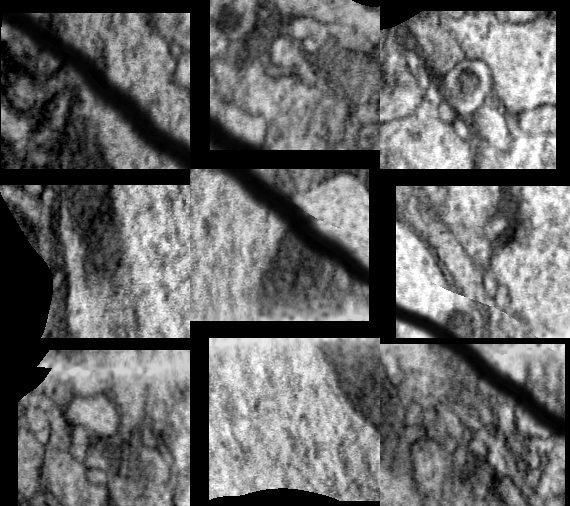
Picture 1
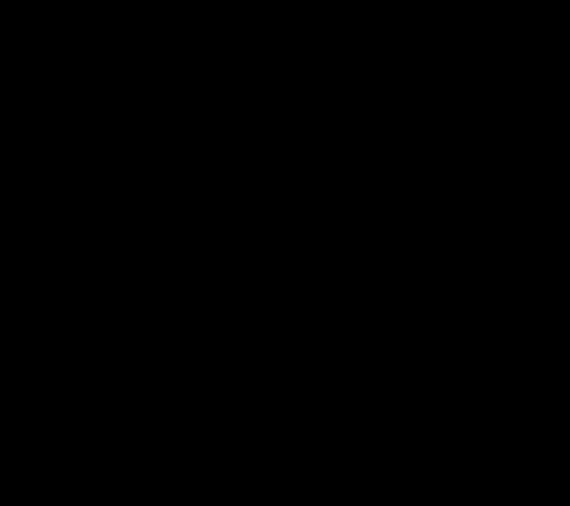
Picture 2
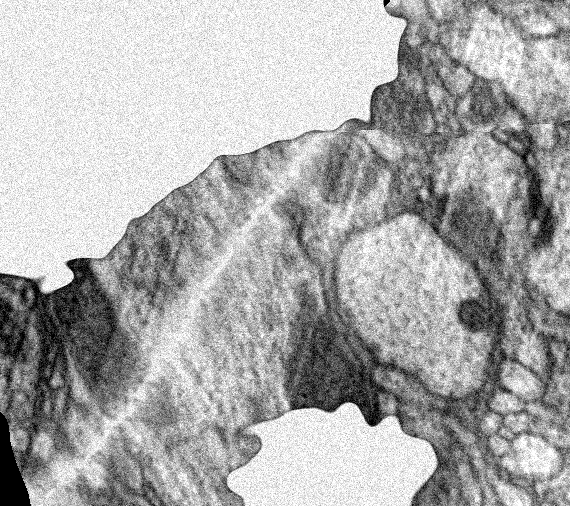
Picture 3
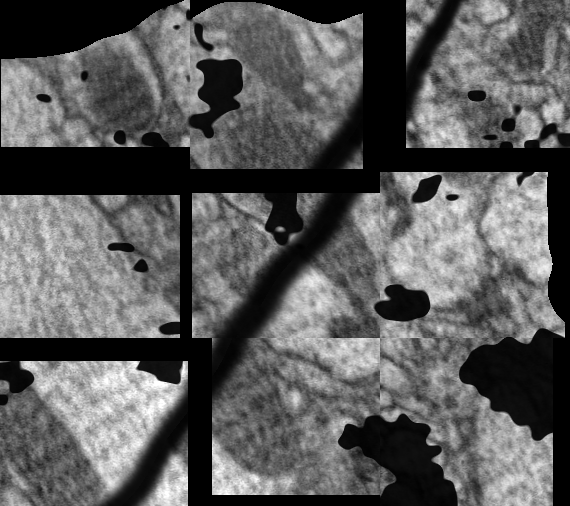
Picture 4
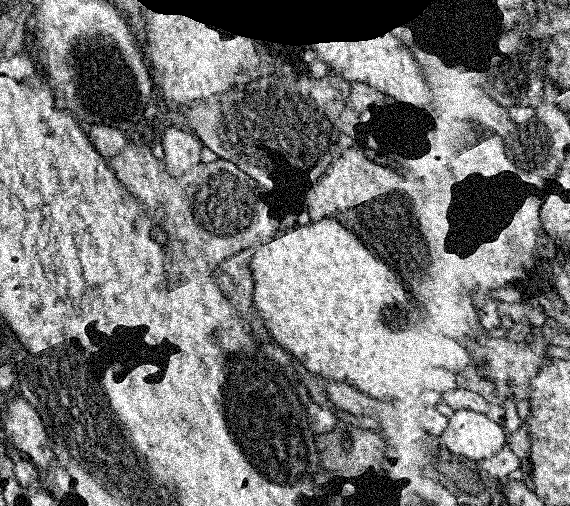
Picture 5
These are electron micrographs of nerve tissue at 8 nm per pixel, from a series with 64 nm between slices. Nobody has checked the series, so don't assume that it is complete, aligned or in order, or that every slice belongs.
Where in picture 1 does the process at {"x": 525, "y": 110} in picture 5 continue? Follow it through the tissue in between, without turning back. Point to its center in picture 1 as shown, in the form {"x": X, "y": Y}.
{"x": 545, "y": 119}

